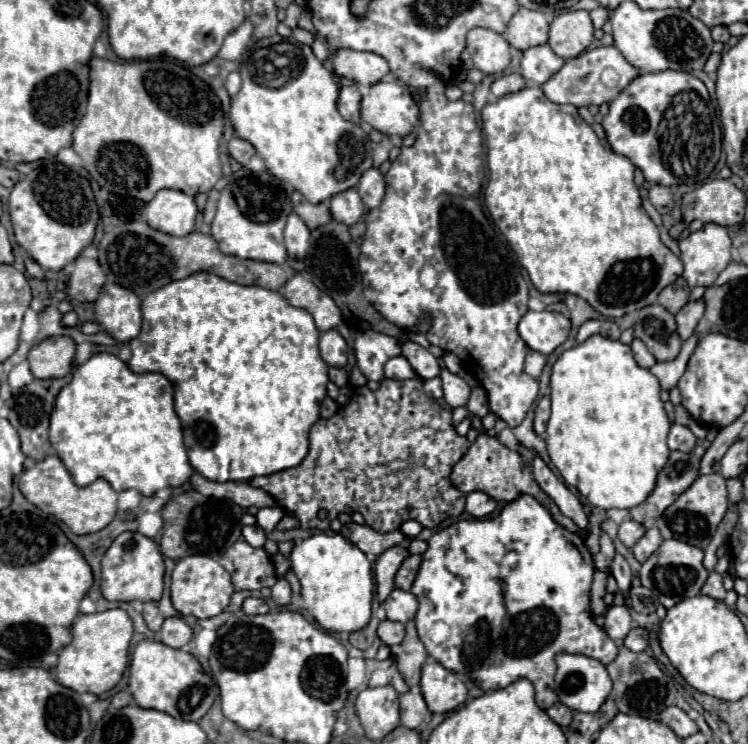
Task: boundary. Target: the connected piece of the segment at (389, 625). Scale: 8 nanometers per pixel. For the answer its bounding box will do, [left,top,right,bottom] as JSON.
[378,620,404,646]

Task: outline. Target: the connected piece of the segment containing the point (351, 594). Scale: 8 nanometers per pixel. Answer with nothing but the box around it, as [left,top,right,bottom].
[282,532,374,632]

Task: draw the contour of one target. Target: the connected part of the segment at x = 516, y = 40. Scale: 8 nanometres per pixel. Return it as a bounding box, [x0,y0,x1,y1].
[506,8,548,50]

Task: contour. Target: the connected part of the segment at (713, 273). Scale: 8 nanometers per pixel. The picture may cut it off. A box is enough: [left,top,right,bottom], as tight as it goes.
[678,224,732,288]

